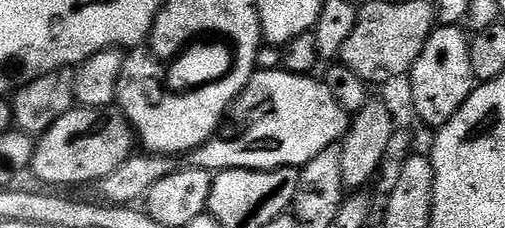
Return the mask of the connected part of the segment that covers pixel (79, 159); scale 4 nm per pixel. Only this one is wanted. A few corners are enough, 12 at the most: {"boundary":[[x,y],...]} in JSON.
{"boundary":[[76,108],[38,135],[47,188],[98,184],[131,157],[111,108]]}

